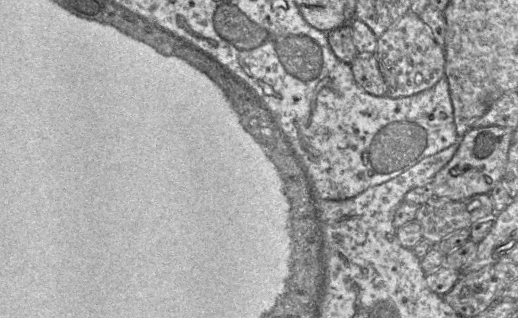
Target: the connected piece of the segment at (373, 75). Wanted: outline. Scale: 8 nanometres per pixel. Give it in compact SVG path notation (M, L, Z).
M375 52L357 54L350 65L355 81L364 91L375 96L386 95L386 83Z

